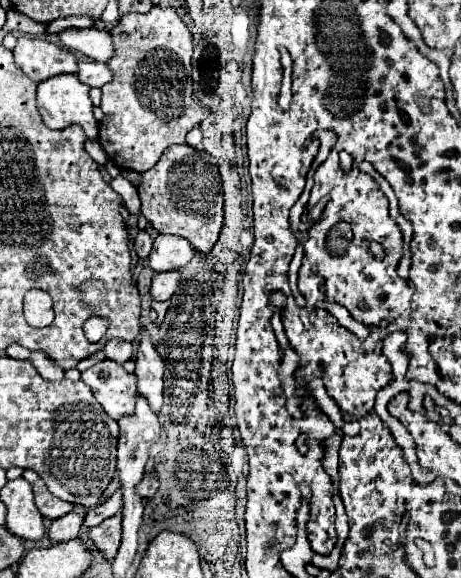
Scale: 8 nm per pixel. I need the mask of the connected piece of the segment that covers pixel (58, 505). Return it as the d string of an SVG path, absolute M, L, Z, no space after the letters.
M24 471L24 477L26 477L26 481L30 481L30 485L34 489L36 507L44 517L58 519L58 517L62 517L62 515L66 515L68 511L74 509L72 503L66 503L66 501L50 495L50 491L46 491L46 485L42 483L42 479L34 471Z

